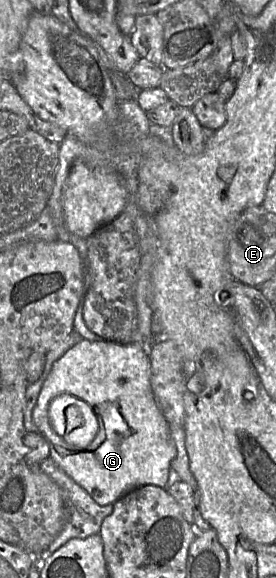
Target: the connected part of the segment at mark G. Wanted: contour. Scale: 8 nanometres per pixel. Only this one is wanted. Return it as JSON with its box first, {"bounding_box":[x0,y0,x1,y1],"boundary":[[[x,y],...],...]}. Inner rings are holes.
{"bounding_box":[33,342,176,506],"boundary":[[[78,342],[54,362],[33,409],[33,423],[49,443],[49,457],[100,506],[114,504],[140,486],[167,486],[176,449],[152,391],[150,347],[147,343]],[[61,395],[81,399],[96,414],[98,431],[84,448],[65,442],[50,424],[50,403]]]}

